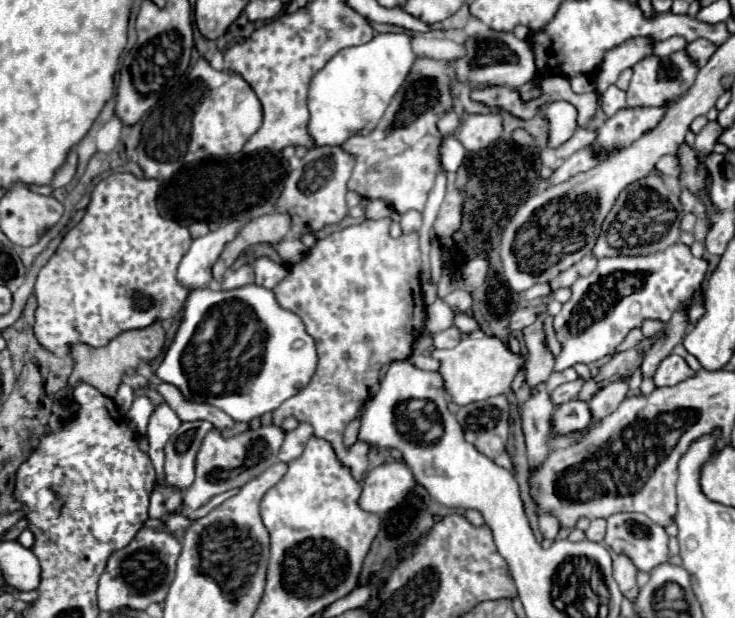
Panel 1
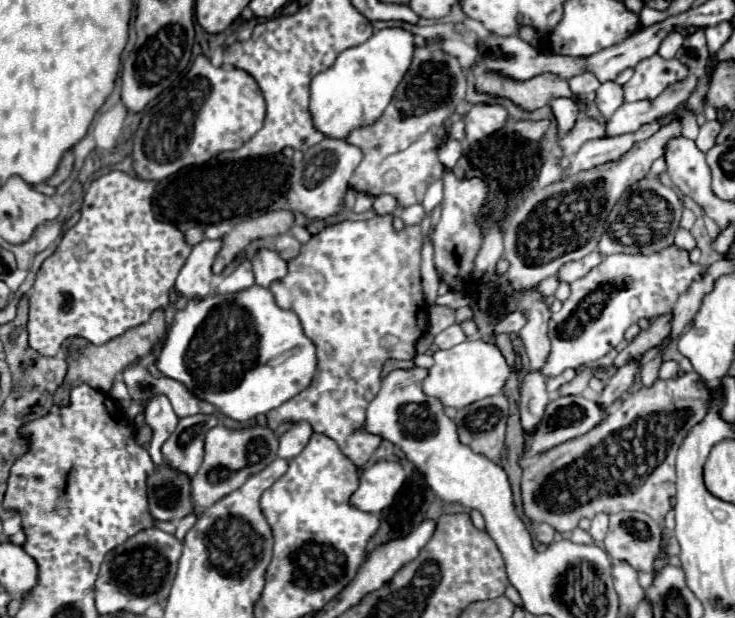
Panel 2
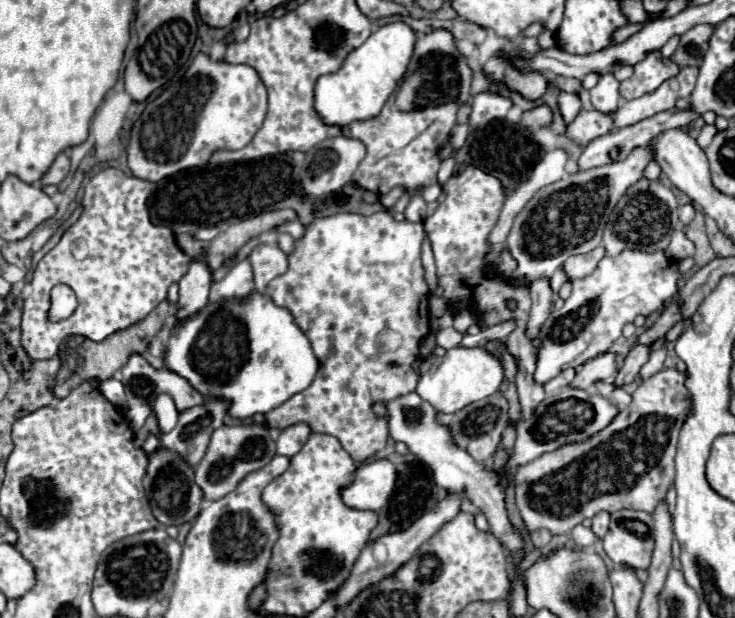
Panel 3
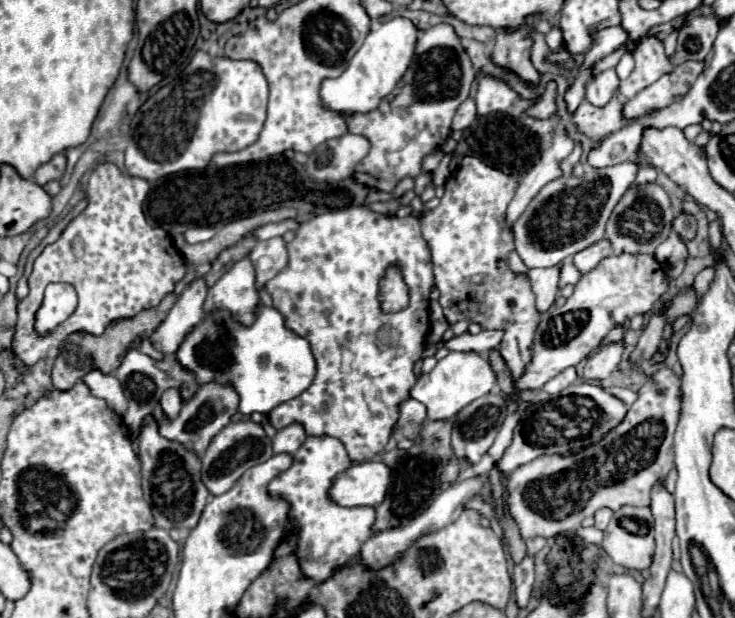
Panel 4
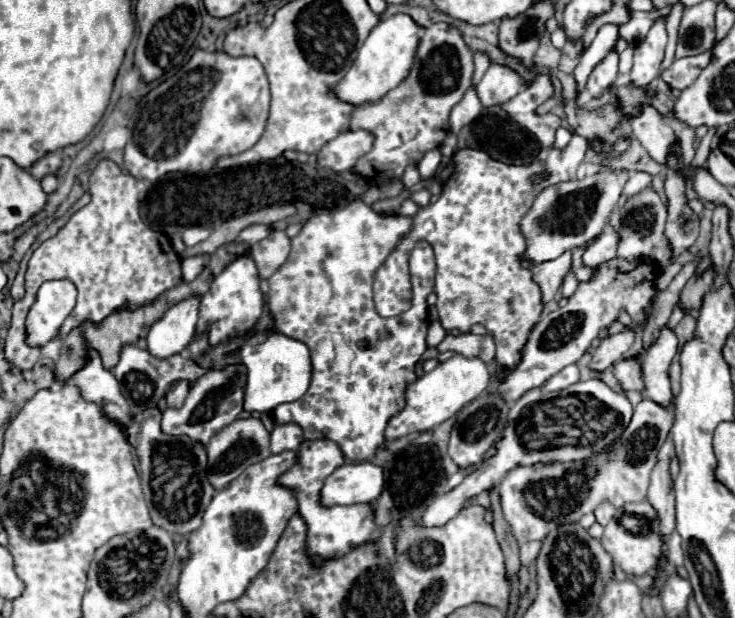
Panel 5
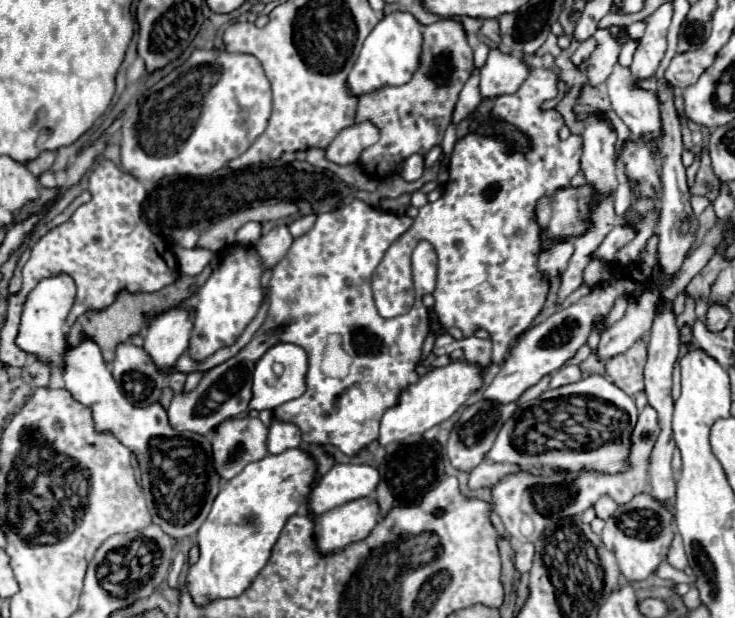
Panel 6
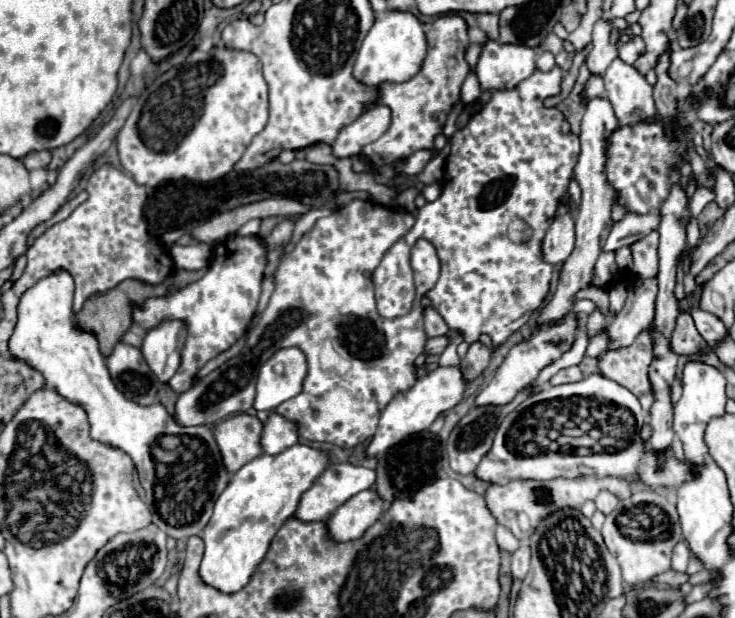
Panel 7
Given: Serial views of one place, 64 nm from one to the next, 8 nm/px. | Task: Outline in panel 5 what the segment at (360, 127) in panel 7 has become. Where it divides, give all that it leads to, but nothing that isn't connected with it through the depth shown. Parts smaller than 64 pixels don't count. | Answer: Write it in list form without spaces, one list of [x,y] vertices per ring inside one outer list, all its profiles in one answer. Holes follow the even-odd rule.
[[[362,128],[342,132],[318,152],[318,168],[330,168],[334,172],[352,170],[358,158],[362,158],[372,144],[372,132],[364,132]]]

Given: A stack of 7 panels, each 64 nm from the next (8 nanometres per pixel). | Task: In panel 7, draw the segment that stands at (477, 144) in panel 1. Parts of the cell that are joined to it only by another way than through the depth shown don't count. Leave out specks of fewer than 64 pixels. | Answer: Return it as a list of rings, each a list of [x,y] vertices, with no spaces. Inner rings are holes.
[[[486,40],[476,64],[476,76],[482,90],[514,88],[536,70],[538,48],[522,44],[502,44]]]

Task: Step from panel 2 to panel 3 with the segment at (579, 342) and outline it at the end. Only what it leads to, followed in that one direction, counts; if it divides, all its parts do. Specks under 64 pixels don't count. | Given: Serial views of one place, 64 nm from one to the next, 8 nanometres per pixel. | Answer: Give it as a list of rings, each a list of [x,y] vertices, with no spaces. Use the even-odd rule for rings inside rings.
[[[620,252],[618,256],[604,256],[590,276],[572,280],[574,290],[570,298],[566,298],[560,310],[552,310],[548,320],[544,322],[544,328],[540,330],[542,344],[538,350],[534,380],[538,384],[546,384],[554,376],[558,376],[562,370],[576,368],[584,364],[586,360],[596,358],[598,354],[604,354],[612,346],[612,342],[618,340],[626,322],[634,322],[638,314],[650,316],[658,308],[662,308],[666,300],[670,300],[676,294],[678,278],[682,278],[682,274],[678,272],[678,264],[672,262],[664,252]]]

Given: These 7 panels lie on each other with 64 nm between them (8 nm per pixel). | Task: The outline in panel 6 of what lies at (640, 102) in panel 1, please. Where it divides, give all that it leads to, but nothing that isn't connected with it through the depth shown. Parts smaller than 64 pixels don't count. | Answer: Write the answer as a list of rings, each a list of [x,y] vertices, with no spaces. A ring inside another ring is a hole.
[[[672,2],[662,4],[654,14],[646,16],[646,32],[640,38],[640,46],[634,54],[634,62],[630,66],[632,74],[640,80],[646,80],[654,76],[656,68],[660,66],[660,60],[666,52],[666,30],[672,20]]]

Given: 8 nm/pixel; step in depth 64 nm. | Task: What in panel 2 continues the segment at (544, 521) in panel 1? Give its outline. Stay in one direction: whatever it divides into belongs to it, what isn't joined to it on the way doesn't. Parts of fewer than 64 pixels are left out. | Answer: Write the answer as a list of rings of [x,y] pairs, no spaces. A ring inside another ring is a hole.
[[[540,524],[540,526],[536,526],[534,528],[534,536],[536,536],[536,540],[538,542],[542,542],[542,544],[552,544],[552,540],[554,540],[554,528],[552,526],[548,526],[548,524]]]

